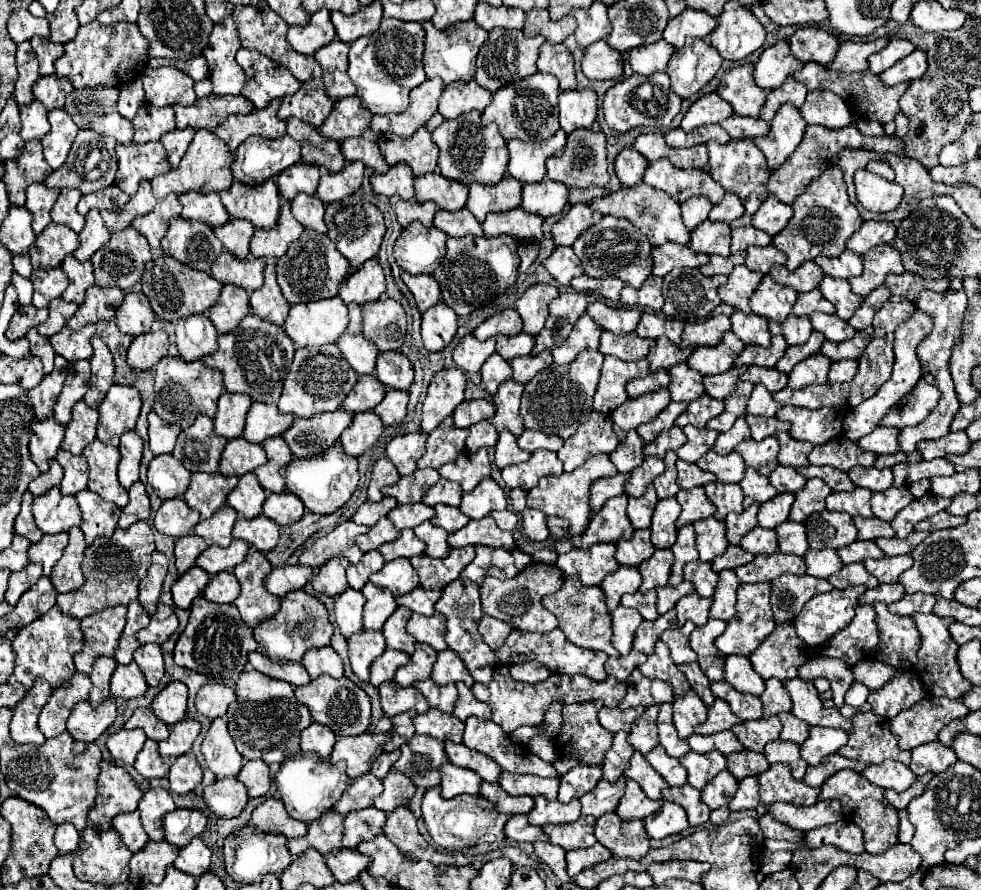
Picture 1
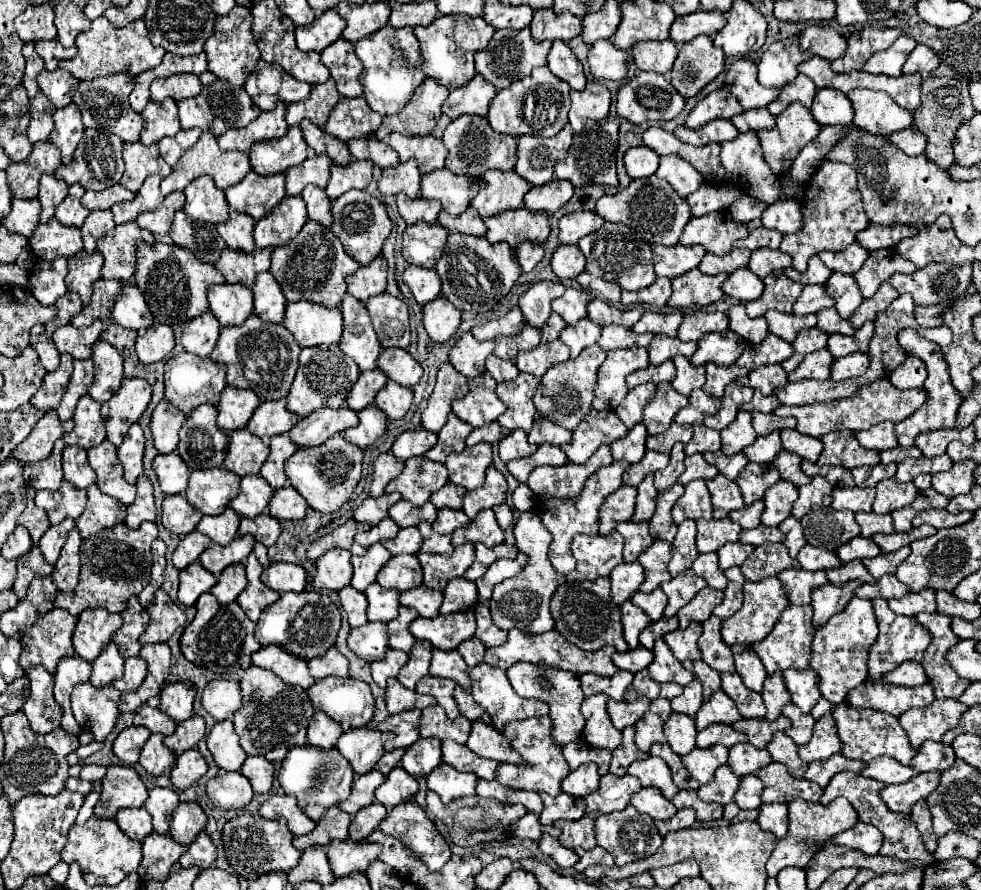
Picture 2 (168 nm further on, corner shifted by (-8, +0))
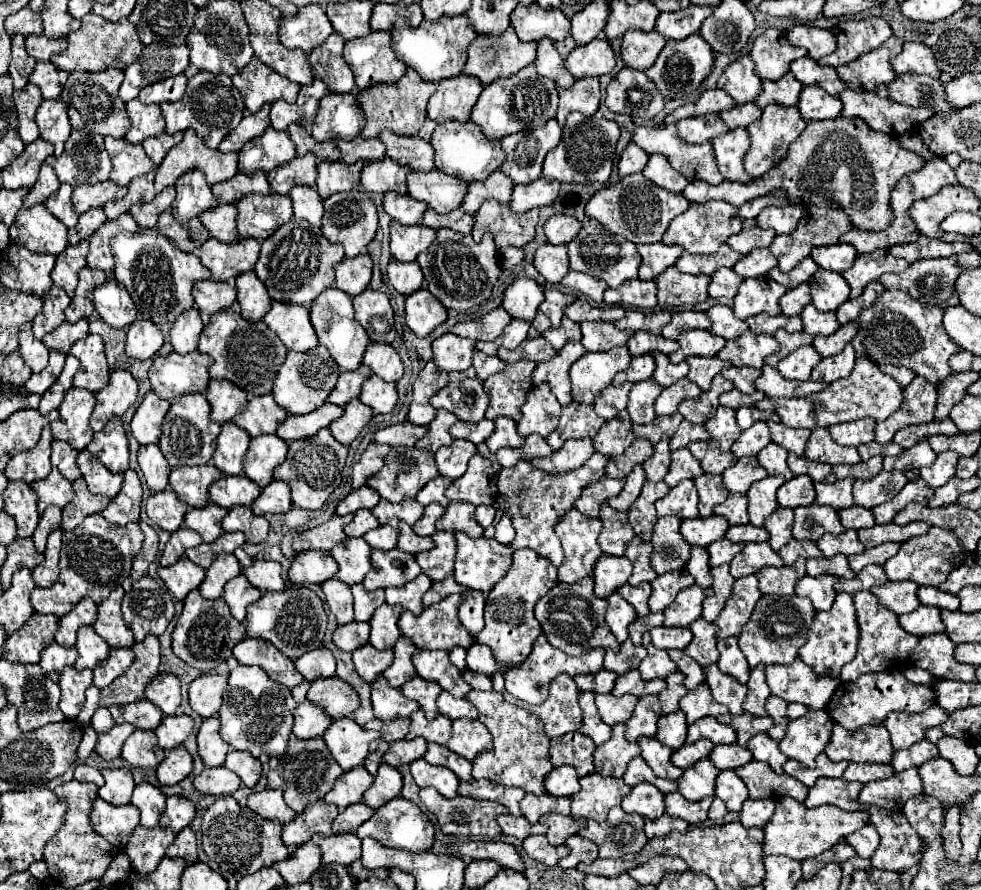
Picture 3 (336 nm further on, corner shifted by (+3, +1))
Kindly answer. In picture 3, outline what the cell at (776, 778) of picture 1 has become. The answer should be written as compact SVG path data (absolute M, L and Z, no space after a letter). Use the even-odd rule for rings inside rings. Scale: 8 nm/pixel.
M751 760L749 764L737 768L735 772L747 784L749 798L777 800L781 796L791 796L797 802L803 802L807 798L807 786L803 782L787 774L775 774L767 762Z

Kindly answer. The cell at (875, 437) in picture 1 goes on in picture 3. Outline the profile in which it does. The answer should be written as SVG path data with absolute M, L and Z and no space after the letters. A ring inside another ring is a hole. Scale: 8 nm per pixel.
M861 418L855 422L843 422L827 428L831 438L841 446L859 446L873 440L875 422L873 418Z

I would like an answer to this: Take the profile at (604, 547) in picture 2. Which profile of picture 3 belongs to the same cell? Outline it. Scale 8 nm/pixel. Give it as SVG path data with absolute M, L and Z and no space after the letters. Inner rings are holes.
M575 508L567 510L561 522L557 522L555 534L565 552L563 564L559 566L559 582L575 584L585 576L591 576L597 558L603 554L597 546L599 530L601 522L597 518L583 516Z

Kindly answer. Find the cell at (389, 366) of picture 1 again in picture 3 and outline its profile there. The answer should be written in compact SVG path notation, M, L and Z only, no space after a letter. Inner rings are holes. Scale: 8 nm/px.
M371 342L365 350L363 364L373 370L385 382L397 382L403 376L403 362L391 344Z

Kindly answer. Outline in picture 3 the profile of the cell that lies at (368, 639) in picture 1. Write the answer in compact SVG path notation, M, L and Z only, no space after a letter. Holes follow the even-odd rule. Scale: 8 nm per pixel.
M349 622L343 626L337 626L333 632L333 644L343 652L353 652L359 646L369 642L369 624L367 622Z

